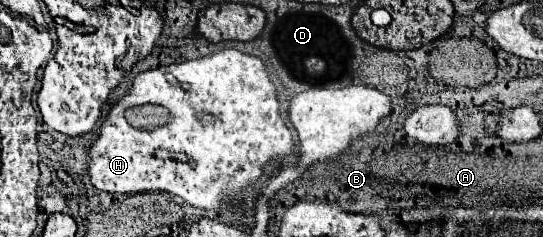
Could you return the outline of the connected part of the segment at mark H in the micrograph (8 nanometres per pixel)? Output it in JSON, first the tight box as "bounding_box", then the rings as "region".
{"bounding_box":[87,49,293,213],"region":[[[223,49],[203,59],[139,73],[129,91],[117,99],[115,105],[111,105],[99,137],[93,141],[87,153],[87,171],[93,187],[99,191],[167,191],[179,195],[193,207],[221,213],[231,205],[221,197],[247,191],[259,181],[263,165],[271,157],[289,155],[291,151],[293,139],[279,117],[275,85],[269,81],[265,65],[253,55],[245,55],[235,49]]]}

